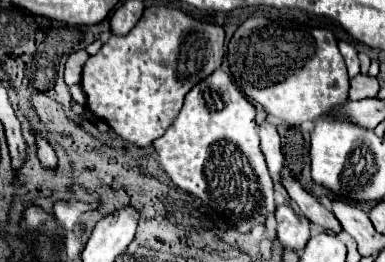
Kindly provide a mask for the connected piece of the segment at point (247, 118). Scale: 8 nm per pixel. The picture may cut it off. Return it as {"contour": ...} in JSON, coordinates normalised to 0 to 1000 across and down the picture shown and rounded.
{"contour":[[[561,267],[483,359],[462,450],[447,466],[447,481],[431,496],[421,527],[400,534],[405,618],[436,664],[442,695],[457,718],[514,756],[530,786],[545,786],[551,809],[571,840],[582,840],[592,870],[618,878],[623,893],[649,885],[660,863],[681,855],[696,832],[696,817],[712,817],[717,802],[706,679],[696,664],[686,595],[675,580],[670,481],[660,466],[660,443],[665,420],[629,359],[629,344],[603,313],[603,298],[587,275]]]}

